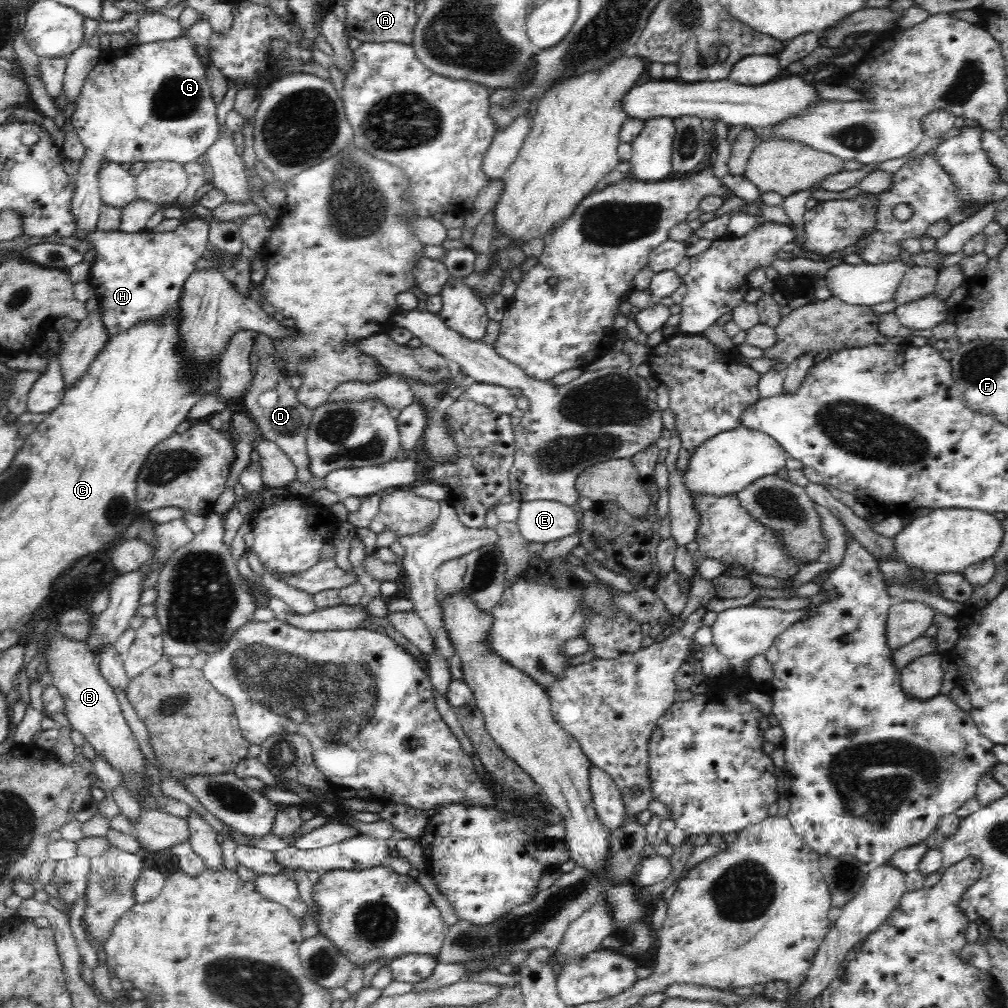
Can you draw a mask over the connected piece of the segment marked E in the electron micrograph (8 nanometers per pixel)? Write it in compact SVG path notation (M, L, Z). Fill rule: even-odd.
M533 500L521 503L517 523L526 541L547 544L578 532L580 514L555 500Z

